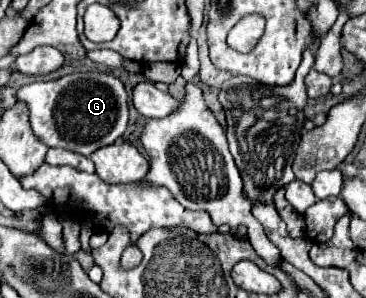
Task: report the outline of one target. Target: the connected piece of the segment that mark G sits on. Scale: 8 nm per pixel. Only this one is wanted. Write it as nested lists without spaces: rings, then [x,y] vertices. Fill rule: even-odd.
[[[74,71],[54,81],[34,81],[30,85],[24,85],[16,91],[16,97],[18,101],[26,103],[30,111],[30,125],[48,147],[62,147],[80,155],[92,155],[96,149],[112,145],[116,139],[120,139],[128,127],[128,93],[124,89],[124,83],[112,73]]]

